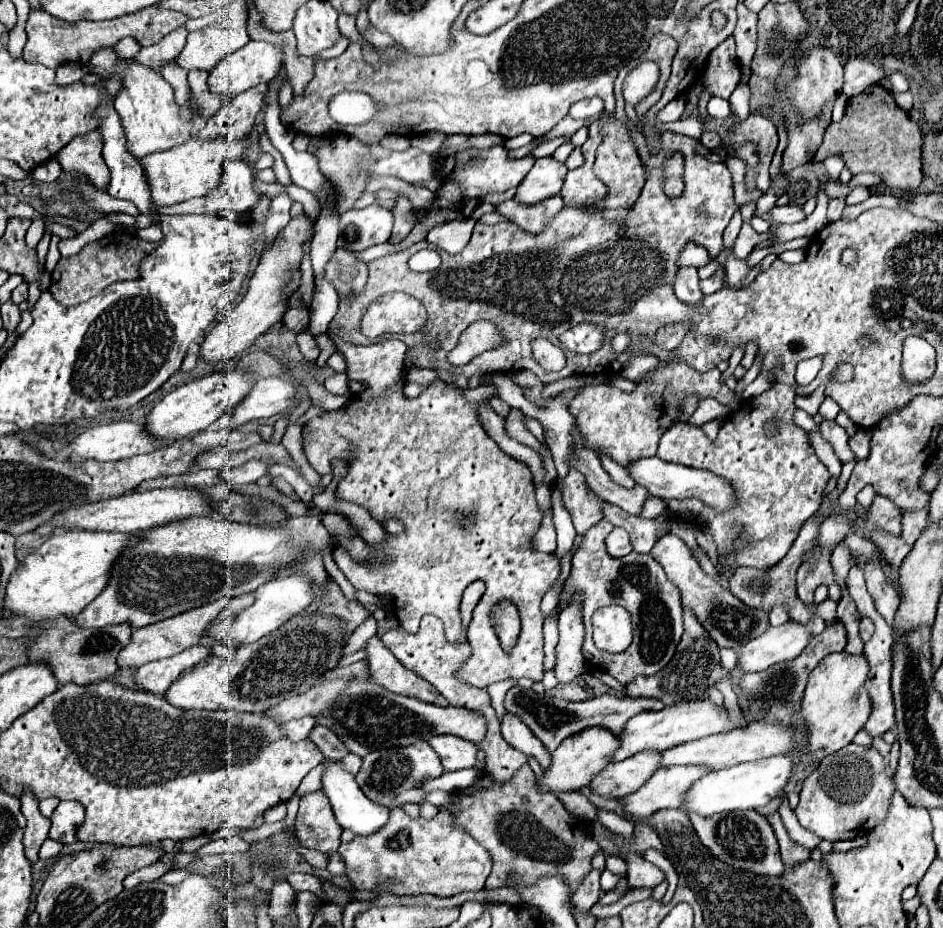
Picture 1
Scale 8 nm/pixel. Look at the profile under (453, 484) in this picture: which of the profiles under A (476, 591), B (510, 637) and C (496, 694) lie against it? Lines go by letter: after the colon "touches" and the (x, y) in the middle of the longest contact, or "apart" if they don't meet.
A: touches (474, 607)
B: touches (495, 630)
C: touches (501, 680)

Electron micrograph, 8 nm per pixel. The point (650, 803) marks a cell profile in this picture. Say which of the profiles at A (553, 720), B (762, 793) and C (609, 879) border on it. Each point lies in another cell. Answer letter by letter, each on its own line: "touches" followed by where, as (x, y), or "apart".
A: apart
B: touches (689, 788)
C: apart

